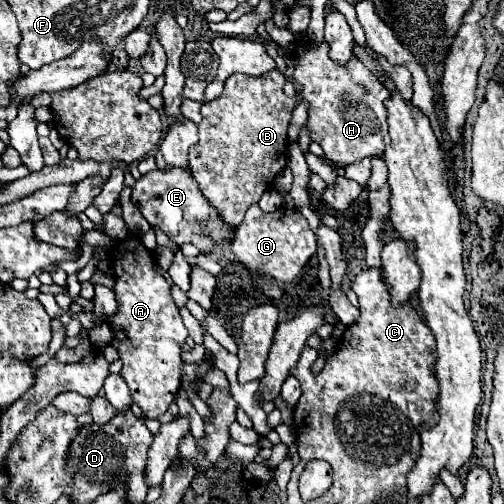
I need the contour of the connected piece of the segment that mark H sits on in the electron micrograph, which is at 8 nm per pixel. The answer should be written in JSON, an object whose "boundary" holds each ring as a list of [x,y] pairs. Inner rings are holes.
{"boundary":[[[302,41],[302,51],[294,53],[294,55],[298,55],[294,59],[294,63],[296,63],[294,79],[302,85],[302,99],[306,99],[310,103],[308,129],[310,129],[312,141],[318,141],[322,145],[324,153],[328,155],[328,159],[338,161],[338,163],[356,163],[356,161],[362,161],[364,157],[382,157],[384,149],[390,141],[388,123],[386,123],[388,113],[384,107],[384,101],[388,101],[390,91],[384,85],[380,85],[378,77],[372,75],[358,57],[352,57],[352,61],[346,67],[332,61],[328,57],[328,43],[314,45],[314,43]]]}

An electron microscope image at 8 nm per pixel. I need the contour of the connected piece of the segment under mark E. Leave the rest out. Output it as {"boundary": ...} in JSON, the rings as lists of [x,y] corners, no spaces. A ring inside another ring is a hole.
{"boundary":[[[170,167],[168,171],[152,171],[136,181],[132,199],[140,207],[144,219],[152,227],[160,227],[178,247],[182,247],[184,243],[192,243],[206,255],[218,243],[226,243],[234,233],[234,227],[226,225],[216,209],[208,203],[208,199],[204,199],[190,171],[178,167]]]}

